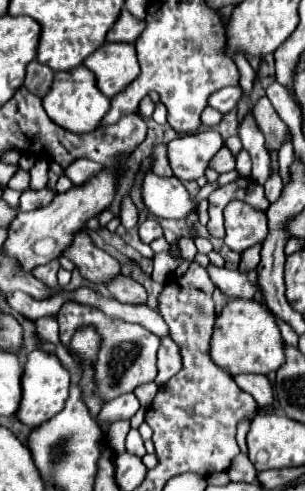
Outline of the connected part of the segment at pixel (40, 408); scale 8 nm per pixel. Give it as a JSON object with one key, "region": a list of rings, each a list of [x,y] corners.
{"region":[[[34,349],[28,353],[24,371],[22,371],[22,401],[16,411],[16,419],[30,429],[40,427],[46,423],[46,419],[52,419],[58,411],[62,411],[66,399],[68,399],[68,387],[70,387],[70,373],[62,367],[56,355],[48,355],[40,349]]]}

